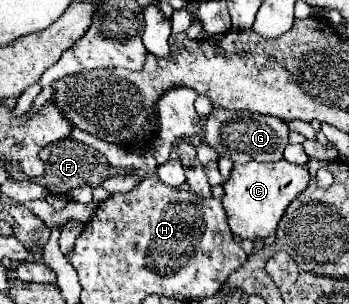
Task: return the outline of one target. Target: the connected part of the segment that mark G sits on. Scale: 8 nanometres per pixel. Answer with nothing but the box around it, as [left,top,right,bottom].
[204,108,290,164]

